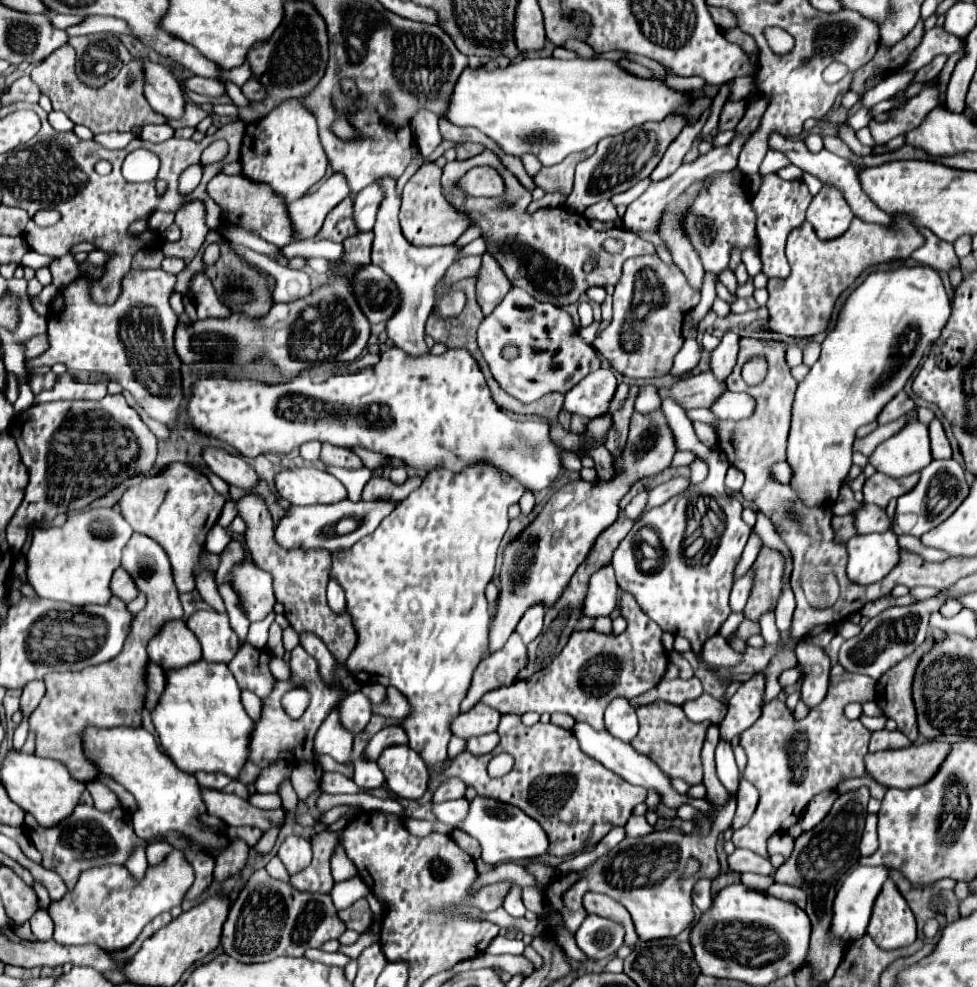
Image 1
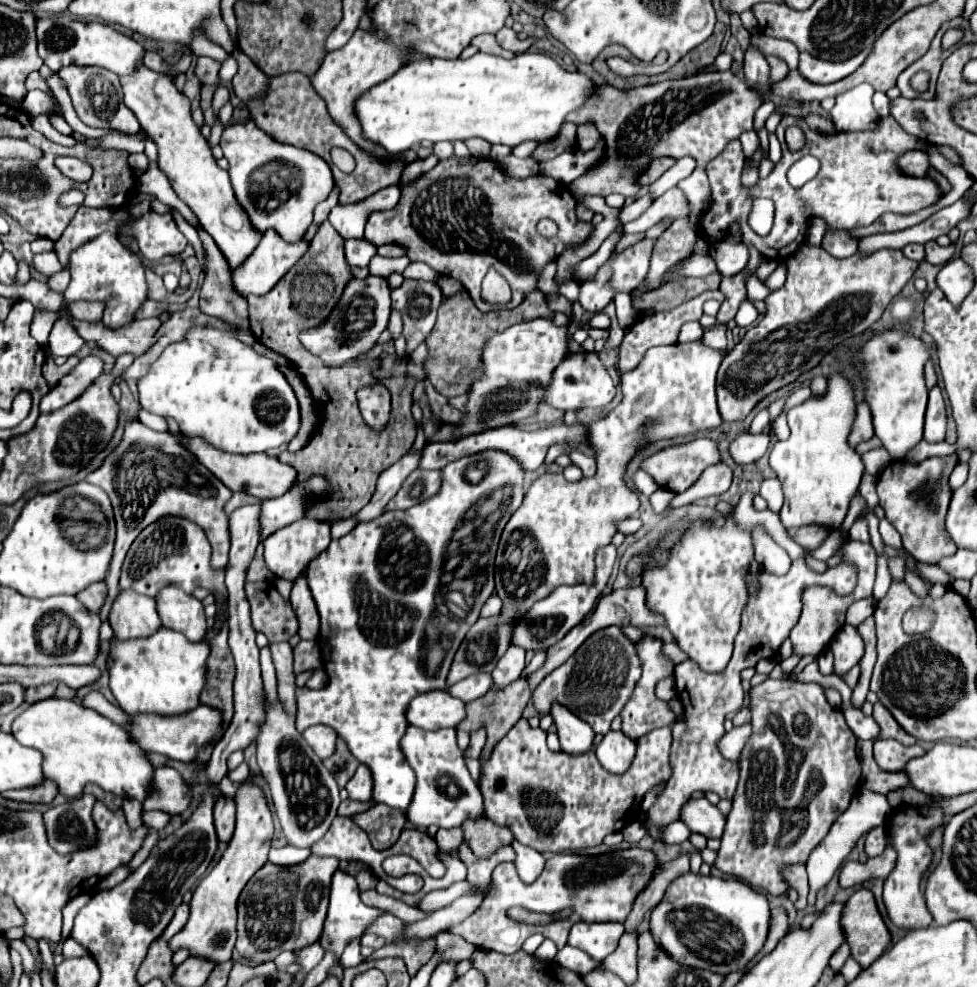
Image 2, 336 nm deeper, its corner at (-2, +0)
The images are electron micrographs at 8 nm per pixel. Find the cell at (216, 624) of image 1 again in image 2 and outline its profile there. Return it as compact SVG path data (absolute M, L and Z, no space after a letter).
M165 586L157 592L155 602L161 624L185 634L193 642L201 642L205 638L205 612L203 604L195 596L173 586Z

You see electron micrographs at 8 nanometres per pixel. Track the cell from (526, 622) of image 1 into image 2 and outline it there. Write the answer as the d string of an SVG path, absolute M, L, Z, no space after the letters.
M511 646L503 654L499 664L495 666L495 672L491 674L493 676L493 688L503 690L507 684L517 680L517 676L521 676L523 670L525 670L525 650Z

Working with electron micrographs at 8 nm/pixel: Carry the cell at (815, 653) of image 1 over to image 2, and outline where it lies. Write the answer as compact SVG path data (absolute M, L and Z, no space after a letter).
M845 624L841 628L841 632L837 632L837 636L831 640L829 648L835 654L835 674L845 674L847 670L851 670L855 664L859 664L863 652L865 652L865 644L863 638L859 636L855 626Z

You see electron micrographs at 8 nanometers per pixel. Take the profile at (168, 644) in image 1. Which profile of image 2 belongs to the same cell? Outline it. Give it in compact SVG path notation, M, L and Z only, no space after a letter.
M119 590L109 612L109 624L119 640L149 636L161 626L155 600L133 590Z

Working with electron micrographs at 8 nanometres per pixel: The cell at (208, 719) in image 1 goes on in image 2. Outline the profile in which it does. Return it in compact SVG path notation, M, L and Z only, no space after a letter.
M161 626L147 638L117 640L109 650L109 688L117 704L127 712L181 714L199 706L199 694L205 686L205 662L209 646L205 642L189 642L179 632Z

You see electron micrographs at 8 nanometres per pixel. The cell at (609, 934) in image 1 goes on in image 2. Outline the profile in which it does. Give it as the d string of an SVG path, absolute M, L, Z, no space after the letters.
M577 922L569 934L569 946L575 946L601 962L615 952L623 932L625 928L621 922Z

